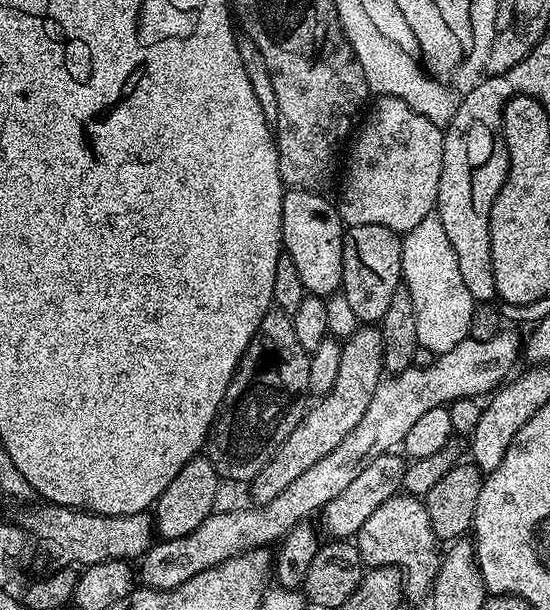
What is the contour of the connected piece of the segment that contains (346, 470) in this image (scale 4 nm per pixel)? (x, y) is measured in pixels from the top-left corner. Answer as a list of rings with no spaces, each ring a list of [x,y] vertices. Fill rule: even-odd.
[[[502,329],[490,341],[478,341],[474,338],[462,340],[454,349],[445,355],[437,355],[432,365],[426,368],[408,367],[405,371],[381,379],[378,389],[374,389],[374,397],[370,406],[362,416],[362,421],[354,425],[354,429],[322,461],[310,465],[302,477],[292,481],[274,501],[251,505],[252,507],[236,507],[233,511],[220,511],[210,514],[194,533],[177,539],[160,539],[140,556],[138,560],[138,579],[145,588],[154,591],[169,591],[182,581],[190,581],[198,573],[218,565],[235,555],[252,551],[256,547],[268,547],[283,540],[288,530],[296,527],[307,515],[319,512],[374,457],[389,454],[404,442],[406,433],[414,429],[414,421],[422,417],[422,413],[430,413],[430,409],[447,404],[454,399],[471,399],[484,397],[494,391],[508,376],[508,370],[522,355],[522,339],[508,329]]]

